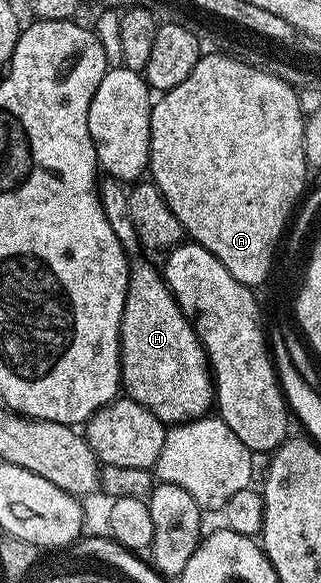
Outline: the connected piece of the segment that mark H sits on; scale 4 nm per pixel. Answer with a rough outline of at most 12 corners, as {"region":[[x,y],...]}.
{"region":[[129,266],[124,396],[167,427],[206,416],[215,374],[162,270]]}

